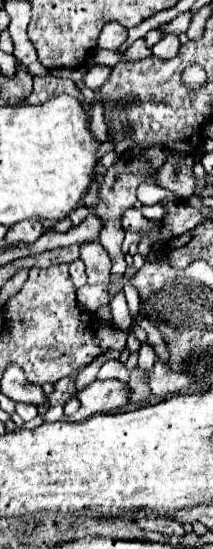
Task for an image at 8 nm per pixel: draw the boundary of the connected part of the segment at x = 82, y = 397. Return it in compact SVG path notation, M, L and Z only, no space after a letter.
M97 379L77 393L81 407L67 421L85 421L95 413L115 413L129 403L129 395L131 389L127 383L121 383L119 379Z

